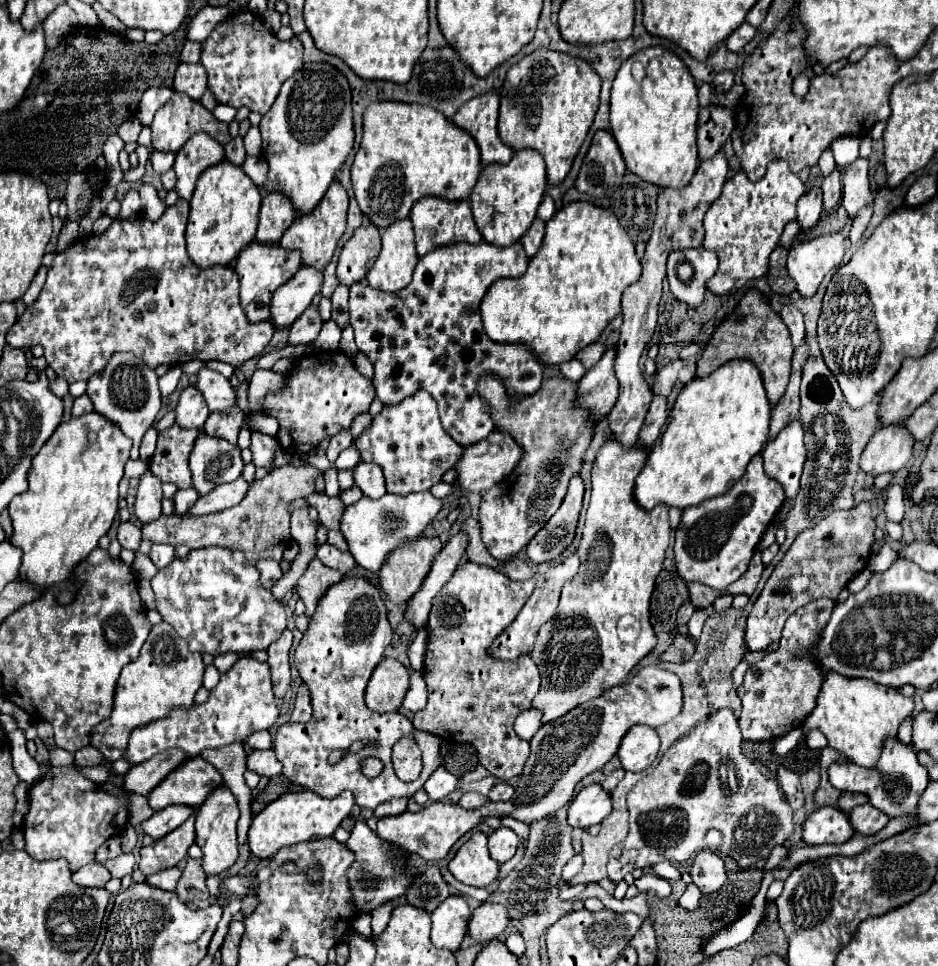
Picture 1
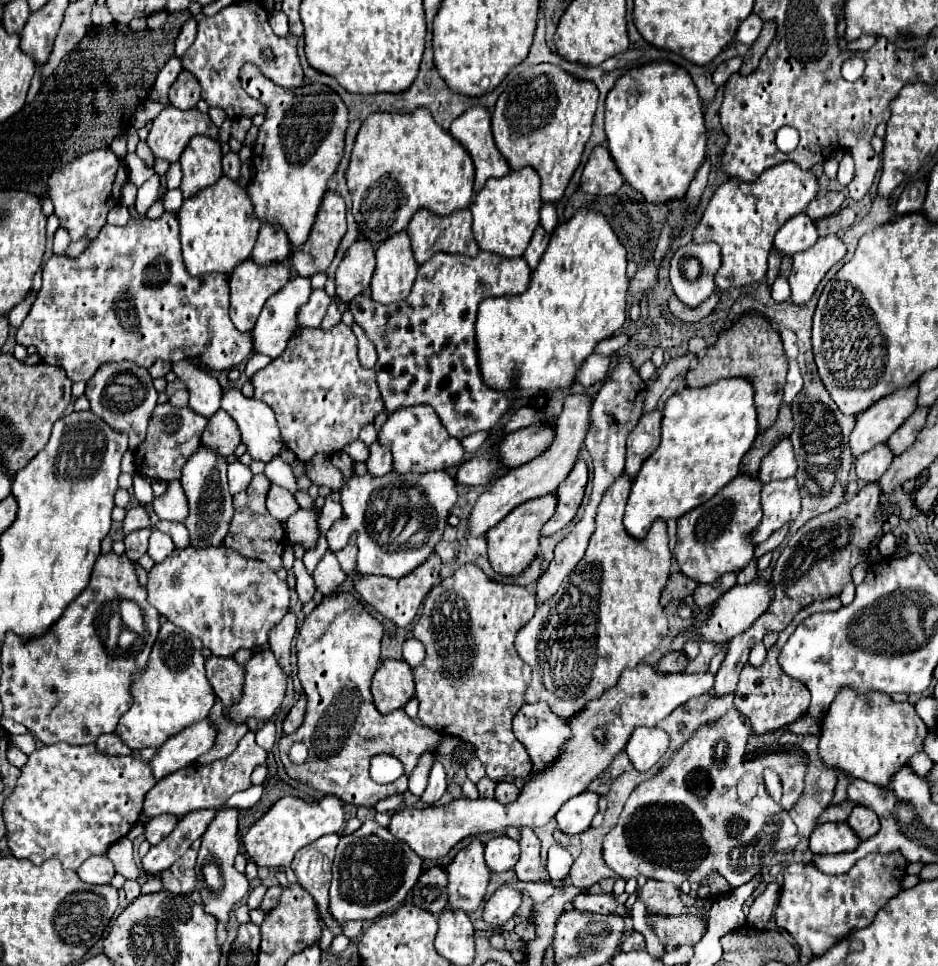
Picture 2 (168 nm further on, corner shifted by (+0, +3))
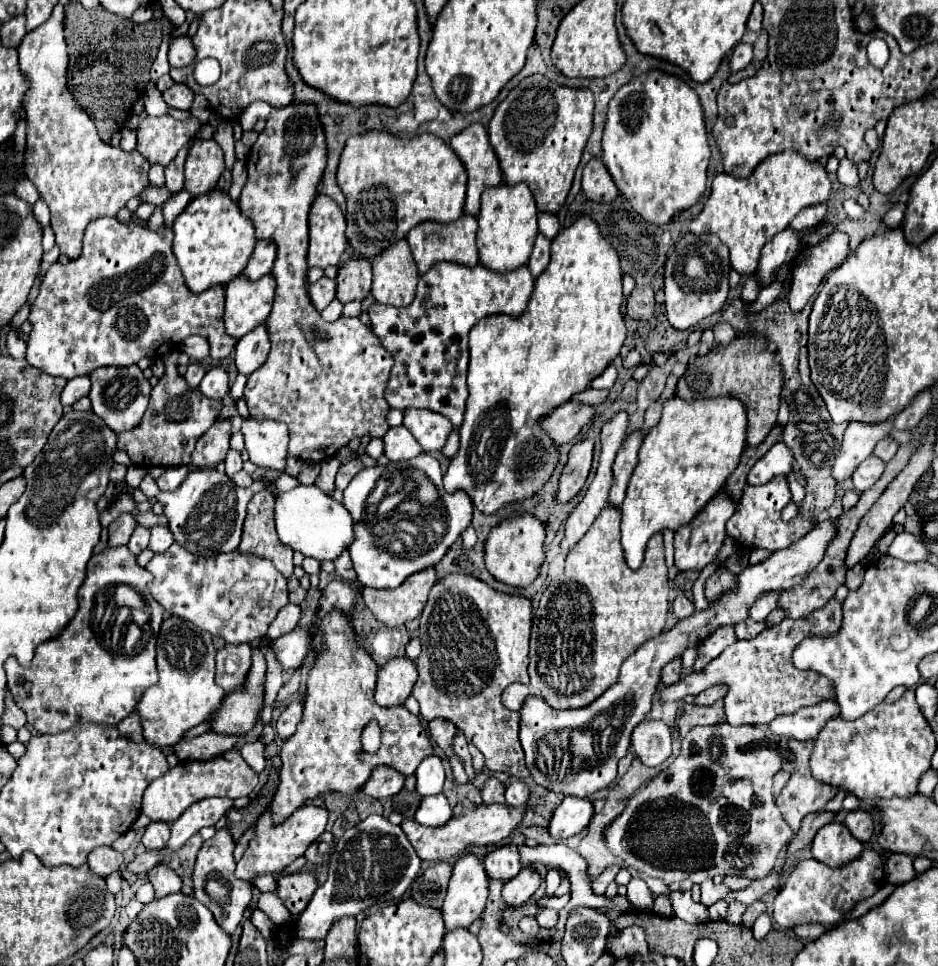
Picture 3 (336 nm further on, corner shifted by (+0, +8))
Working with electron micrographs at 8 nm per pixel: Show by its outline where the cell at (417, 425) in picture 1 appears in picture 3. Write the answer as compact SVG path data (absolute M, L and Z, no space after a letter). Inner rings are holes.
M410 409L404 413L404 427L416 437L426 453L436 453L446 443L448 433L452 431L452 423L428 409Z

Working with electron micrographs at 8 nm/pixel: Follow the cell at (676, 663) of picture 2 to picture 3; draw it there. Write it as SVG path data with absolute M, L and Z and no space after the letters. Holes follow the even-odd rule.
M676 657L676 659L672 659L672 661L664 667L664 671L662 671L662 683L664 683L664 685L672 685L672 683L676 683L680 677L682 677L682 667L680 667L680 659Z

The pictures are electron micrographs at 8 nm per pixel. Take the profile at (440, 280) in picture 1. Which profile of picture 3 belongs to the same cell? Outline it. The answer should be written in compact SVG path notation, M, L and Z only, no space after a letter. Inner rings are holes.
M436 263L426 275L420 275L416 299L412 305L396 309L388 305L374 303L368 311L372 319L372 331L380 339L382 347L394 357L394 369L386 387L386 401L392 409L406 411L406 409L430 409L450 419L454 427L460 427L464 421L464 407L468 399L468 331L488 315L510 315L520 317L526 311L530 295L534 291L534 279L528 267L518 267L504 275L492 273L490 269L476 265L476 267L462 267L456 263Z

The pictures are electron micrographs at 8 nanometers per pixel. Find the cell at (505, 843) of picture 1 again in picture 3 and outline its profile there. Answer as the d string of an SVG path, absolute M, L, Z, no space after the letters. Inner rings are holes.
M504 845L504 847L496 847L494 851L490 851L484 857L484 869L490 879L508 881L516 877L518 871L522 869L516 845Z

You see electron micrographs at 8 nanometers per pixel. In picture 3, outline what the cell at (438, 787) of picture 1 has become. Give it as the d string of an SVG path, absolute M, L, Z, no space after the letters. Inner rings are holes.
M442 793L424 797L414 815L414 821L426 827L442 827L444 823L448 823L448 819L452 819L452 807Z

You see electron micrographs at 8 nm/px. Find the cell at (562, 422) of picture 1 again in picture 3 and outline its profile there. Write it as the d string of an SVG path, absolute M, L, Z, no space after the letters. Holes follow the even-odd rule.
M524 513L520 517L514 517L510 521L500 523L498 527L492 529L488 541L486 541L486 551L484 551L484 559L486 559L486 569L490 571L490 575L506 585L512 587L530 587L534 583L534 579L540 573L540 567L544 565L544 525Z

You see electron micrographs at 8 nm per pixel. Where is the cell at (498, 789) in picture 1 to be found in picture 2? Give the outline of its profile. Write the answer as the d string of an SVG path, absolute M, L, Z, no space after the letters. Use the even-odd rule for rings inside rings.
M498 782L498 786L496 786L496 796L494 796L494 798L496 798L500 804L508 804L508 802L516 800L518 794L520 794L520 788L518 788L514 782Z

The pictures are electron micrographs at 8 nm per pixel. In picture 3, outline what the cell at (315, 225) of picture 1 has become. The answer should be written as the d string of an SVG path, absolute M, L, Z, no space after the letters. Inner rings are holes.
M318 195L308 213L310 223L310 249L308 249L308 267L326 269L328 265L338 265L342 251L346 249L346 221L342 209L328 195Z

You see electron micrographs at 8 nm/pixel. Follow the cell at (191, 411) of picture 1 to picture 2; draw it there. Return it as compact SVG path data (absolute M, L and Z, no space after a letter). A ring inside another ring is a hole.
M188 360L172 364L172 370L186 384L186 390L190 396L188 406L196 414L210 418L220 408L220 398L222 398L220 382L210 372L198 368Z

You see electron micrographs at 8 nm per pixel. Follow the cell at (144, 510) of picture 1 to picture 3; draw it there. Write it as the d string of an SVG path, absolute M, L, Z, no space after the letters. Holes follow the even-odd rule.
M124 513L120 515L110 527L108 527L108 547L120 547L120 545L126 545L132 531L134 531L136 523L134 523L134 517Z

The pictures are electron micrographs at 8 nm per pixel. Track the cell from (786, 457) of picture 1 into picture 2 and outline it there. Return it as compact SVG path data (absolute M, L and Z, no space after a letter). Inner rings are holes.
M784 438L762 458L758 476L764 484L768 484L772 480L794 478L796 470L798 470L798 464L794 458L792 442L790 442L790 438Z

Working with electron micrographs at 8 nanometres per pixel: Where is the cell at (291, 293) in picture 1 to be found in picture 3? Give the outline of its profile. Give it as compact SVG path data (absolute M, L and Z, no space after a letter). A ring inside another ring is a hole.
M260 325L248 335L244 335L236 345L236 369L242 375L250 375L252 371L260 369L268 357L270 339L266 327Z

